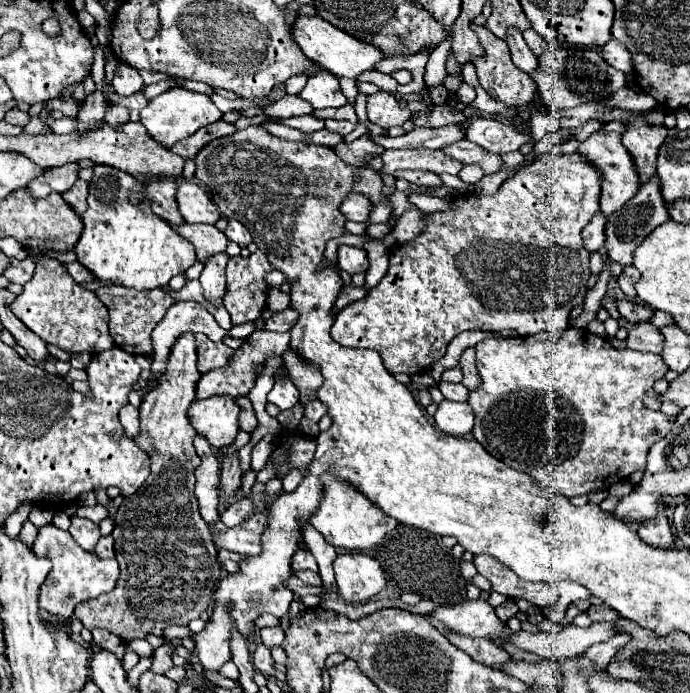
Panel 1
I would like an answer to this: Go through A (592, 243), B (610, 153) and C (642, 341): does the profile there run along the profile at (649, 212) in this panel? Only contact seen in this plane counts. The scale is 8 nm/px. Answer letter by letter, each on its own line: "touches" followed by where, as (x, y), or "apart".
A: touches (604, 231)
B: touches (625, 202)
C: apart

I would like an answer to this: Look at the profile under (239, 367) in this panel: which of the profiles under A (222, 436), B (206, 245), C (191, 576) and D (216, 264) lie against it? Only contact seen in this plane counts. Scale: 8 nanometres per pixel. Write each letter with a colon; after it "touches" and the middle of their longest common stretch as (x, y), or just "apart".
A: touches (216, 395)
B: apart
C: touches (195, 387)
D: apart

